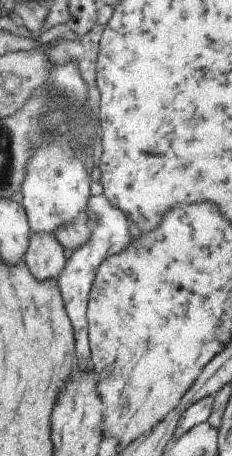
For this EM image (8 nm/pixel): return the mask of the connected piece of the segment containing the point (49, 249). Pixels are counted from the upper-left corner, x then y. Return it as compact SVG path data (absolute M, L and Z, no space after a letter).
M34 233L31 236L30 250L26 255L27 267L31 268L39 281L58 281L59 275L67 267L65 246L59 243L56 235Z

